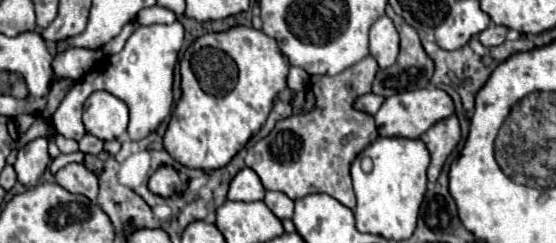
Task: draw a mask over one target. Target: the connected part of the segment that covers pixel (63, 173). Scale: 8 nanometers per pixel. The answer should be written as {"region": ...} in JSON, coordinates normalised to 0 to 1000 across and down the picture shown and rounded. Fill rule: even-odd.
{"region":[[[124,671],[121,687],[106,695],[99,712],[99,745],[128,794],[146,794],[164,827],[174,819],[174,786],[178,786],[174,720],[164,695],[156,695],[149,671]]]}

